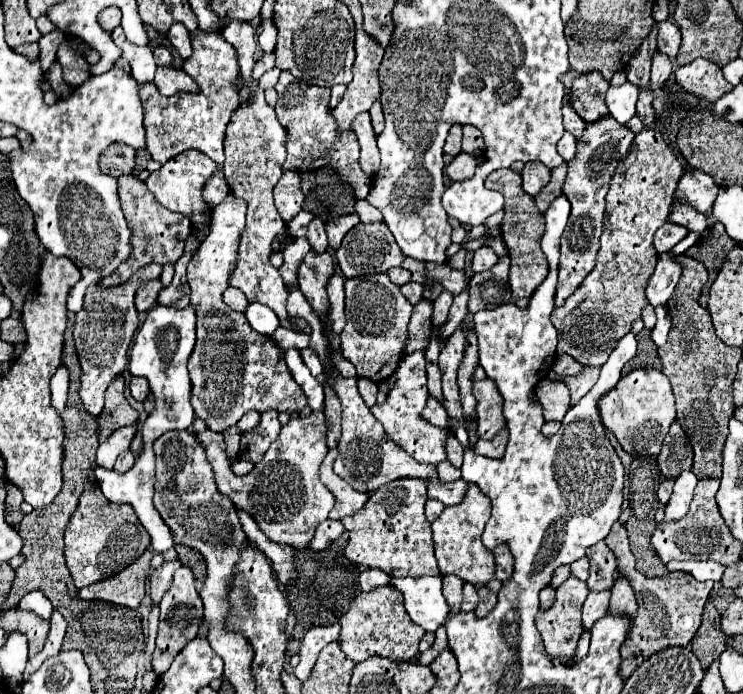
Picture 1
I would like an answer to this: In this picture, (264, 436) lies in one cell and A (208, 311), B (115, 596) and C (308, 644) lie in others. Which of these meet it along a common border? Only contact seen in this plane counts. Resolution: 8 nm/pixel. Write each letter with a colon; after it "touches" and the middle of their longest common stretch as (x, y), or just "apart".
A: touches (270, 410)
B: apart
C: apart

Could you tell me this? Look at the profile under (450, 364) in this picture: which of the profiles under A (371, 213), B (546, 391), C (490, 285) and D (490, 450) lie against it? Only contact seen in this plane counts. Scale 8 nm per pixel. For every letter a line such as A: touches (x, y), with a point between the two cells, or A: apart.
A: apart
B: apart
C: apart
D: apart

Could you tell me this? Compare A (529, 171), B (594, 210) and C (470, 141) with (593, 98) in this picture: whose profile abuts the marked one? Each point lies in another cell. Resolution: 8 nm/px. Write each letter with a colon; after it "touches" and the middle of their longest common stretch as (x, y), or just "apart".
A: apart
B: touches (597, 119)
C: apart

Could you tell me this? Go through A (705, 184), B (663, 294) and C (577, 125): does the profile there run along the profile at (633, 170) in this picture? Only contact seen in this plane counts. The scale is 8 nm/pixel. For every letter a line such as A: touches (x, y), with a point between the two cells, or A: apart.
A: touches (675, 188)
B: touches (649, 280)
C: apart

